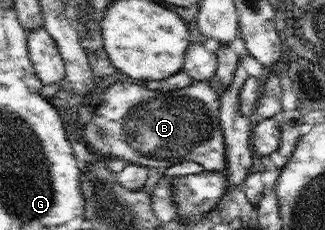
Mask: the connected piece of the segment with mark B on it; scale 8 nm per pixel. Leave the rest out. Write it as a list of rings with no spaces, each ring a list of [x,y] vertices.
[[[114,81],[102,95],[102,101],[94,107],[93,117],[80,131],[83,141],[103,158],[118,158],[128,163],[162,171],[182,163],[195,161],[209,172],[222,172],[226,163],[224,134],[219,120],[221,96],[210,81],[196,81],[178,91],[152,91],[145,85],[130,81]]]

